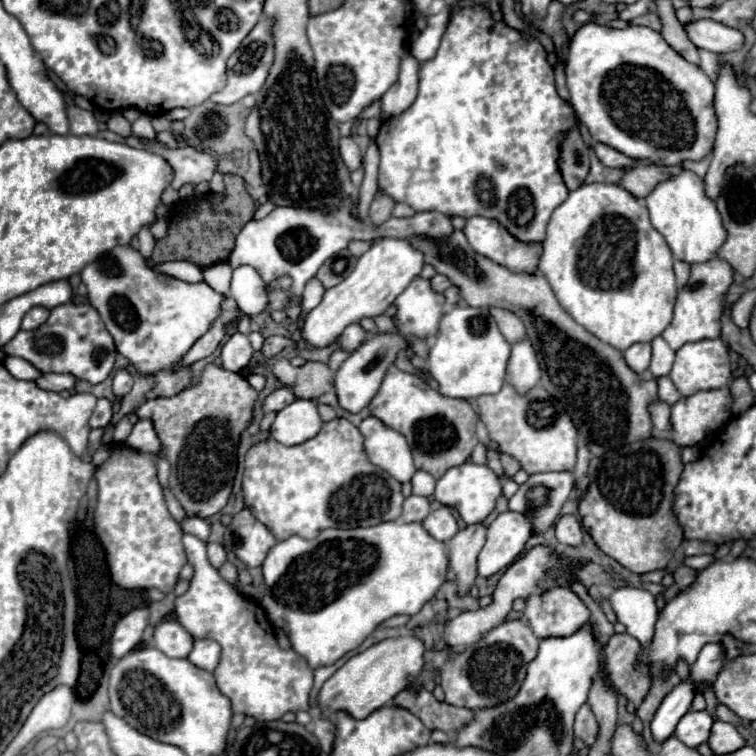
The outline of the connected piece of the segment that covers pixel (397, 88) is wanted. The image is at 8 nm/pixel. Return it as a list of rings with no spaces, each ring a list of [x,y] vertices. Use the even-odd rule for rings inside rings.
[[[407,54],[401,60],[401,70],[399,70],[399,80],[383,94],[381,106],[383,106],[383,116],[397,116],[403,112],[403,108],[409,108],[417,96],[417,82],[419,82],[419,62],[415,56]]]

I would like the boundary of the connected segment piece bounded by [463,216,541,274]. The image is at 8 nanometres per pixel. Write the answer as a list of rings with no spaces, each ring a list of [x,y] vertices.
[[[473,216],[467,220],[463,232],[477,254],[505,266],[511,272],[537,272],[541,244],[517,240],[497,220]]]

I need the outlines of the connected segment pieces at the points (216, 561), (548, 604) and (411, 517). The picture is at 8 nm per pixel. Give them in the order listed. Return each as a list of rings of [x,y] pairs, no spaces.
[[[209,542],[207,544],[207,556],[209,556],[209,562],[215,566],[215,568],[221,568],[227,560],[225,556],[225,550],[221,544],[215,544],[215,542]]]
[[[555,586],[525,600],[525,618],[537,638],[571,636],[589,622],[585,604],[567,586]]]
[[[411,494],[411,496],[403,502],[401,520],[403,520],[403,522],[421,522],[429,512],[431,512],[429,500],[423,498],[423,496]]]

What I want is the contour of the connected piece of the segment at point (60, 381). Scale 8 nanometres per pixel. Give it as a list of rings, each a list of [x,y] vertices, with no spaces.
[[[43,374],[43,376],[37,380],[37,386],[39,386],[39,388],[53,390],[53,392],[71,390],[71,388],[75,388],[75,384],[77,384],[77,378],[71,376],[71,374]]]

